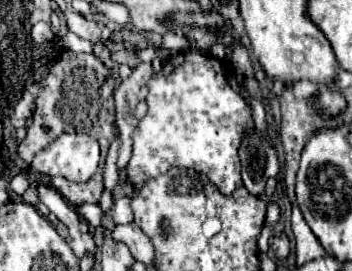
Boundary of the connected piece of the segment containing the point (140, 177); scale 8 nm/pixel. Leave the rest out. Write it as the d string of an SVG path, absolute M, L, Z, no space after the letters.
M180 51L164 63L162 73L148 81L148 111L134 129L128 177L134 191L172 165L206 173L222 195L242 187L238 147L244 135L254 131L252 107L230 87L226 63L204 51Z

